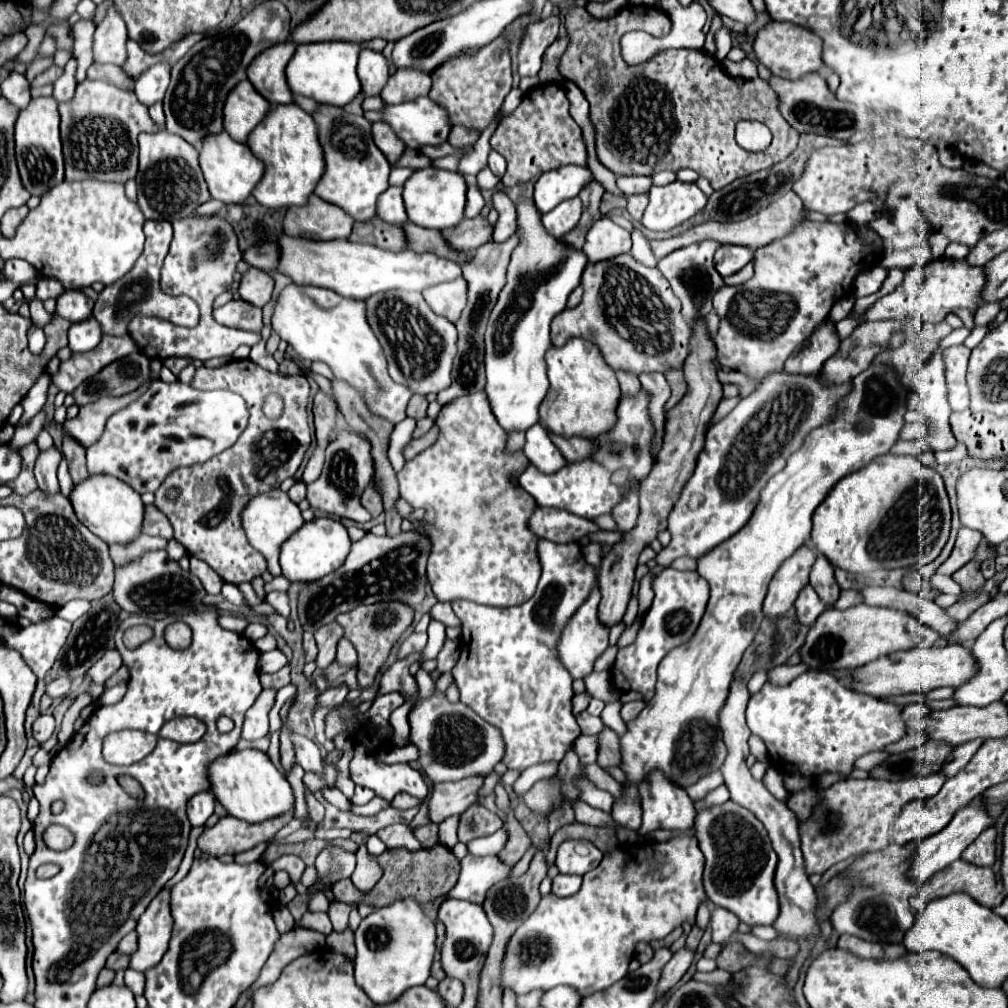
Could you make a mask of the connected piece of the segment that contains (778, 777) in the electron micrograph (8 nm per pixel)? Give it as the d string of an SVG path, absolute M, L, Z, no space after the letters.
M769 769L763 777L763 783L766 788L778 799L778 801L788 801L790 793L784 789L783 775L776 769Z

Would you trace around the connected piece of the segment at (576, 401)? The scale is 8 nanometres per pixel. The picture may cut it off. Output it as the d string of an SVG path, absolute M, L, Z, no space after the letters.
M568 339L566 345L554 347L544 355L548 373L548 393L540 405L540 421L560 435L582 435L592 439L614 423L614 405L620 399L620 387L612 367L604 361L600 349L584 339Z

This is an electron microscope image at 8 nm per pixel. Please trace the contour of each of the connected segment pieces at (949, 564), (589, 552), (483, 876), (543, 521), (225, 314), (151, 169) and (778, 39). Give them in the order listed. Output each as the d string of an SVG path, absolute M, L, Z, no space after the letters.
M960 527L950 557L938 567L936 573L940 573L940 575L952 575L952 573L956 573L960 567L964 567L972 559L974 547L980 541L982 541L982 533L978 533L974 529L968 529L968 527Z
M590 543L590 545L584 545L582 547L582 555L584 555L584 559L590 563L590 565L594 565L594 567L598 567L600 565L600 561L602 561L602 549L600 549L600 545L598 543Z
M466 853L460 861L462 871L458 883L450 889L446 899L464 899L470 903L484 903L488 889L510 877L512 867L502 863L498 857L476 857Z
M536 507L534 513L528 519L528 527L538 537L566 543L566 541L578 541L590 531L598 531L598 526L593 521L576 517L568 511L560 509L548 509L548 507Z
M232 299L224 307L214 309L214 319L226 327L250 329L250 331L262 329L262 309L254 307L252 303L246 303L242 299L238 299L238 301Z
M166 129L154 133L140 133L140 165L138 165L138 203L146 219L166 219L174 221L180 217L194 215L196 209L210 199L202 169L198 163L198 151Z
M770 21L766 27L758 31L758 37L754 41L754 51L760 63L764 63L772 75L784 77L784 79L800 79L802 75L820 71L824 67L822 61L822 39L814 35L806 27L796 27L792 23L778 23Z

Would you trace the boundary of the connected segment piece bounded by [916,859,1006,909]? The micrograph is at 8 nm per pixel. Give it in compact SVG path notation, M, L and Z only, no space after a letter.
M958 859L958 863L950 863L950 867L934 875L934 879L928 879L922 885L922 891L916 899L930 903L934 899L960 893L960 891L968 893L980 905L990 909L998 907L1006 897L1002 887L996 885L996 877L990 867L968 865L966 861Z

